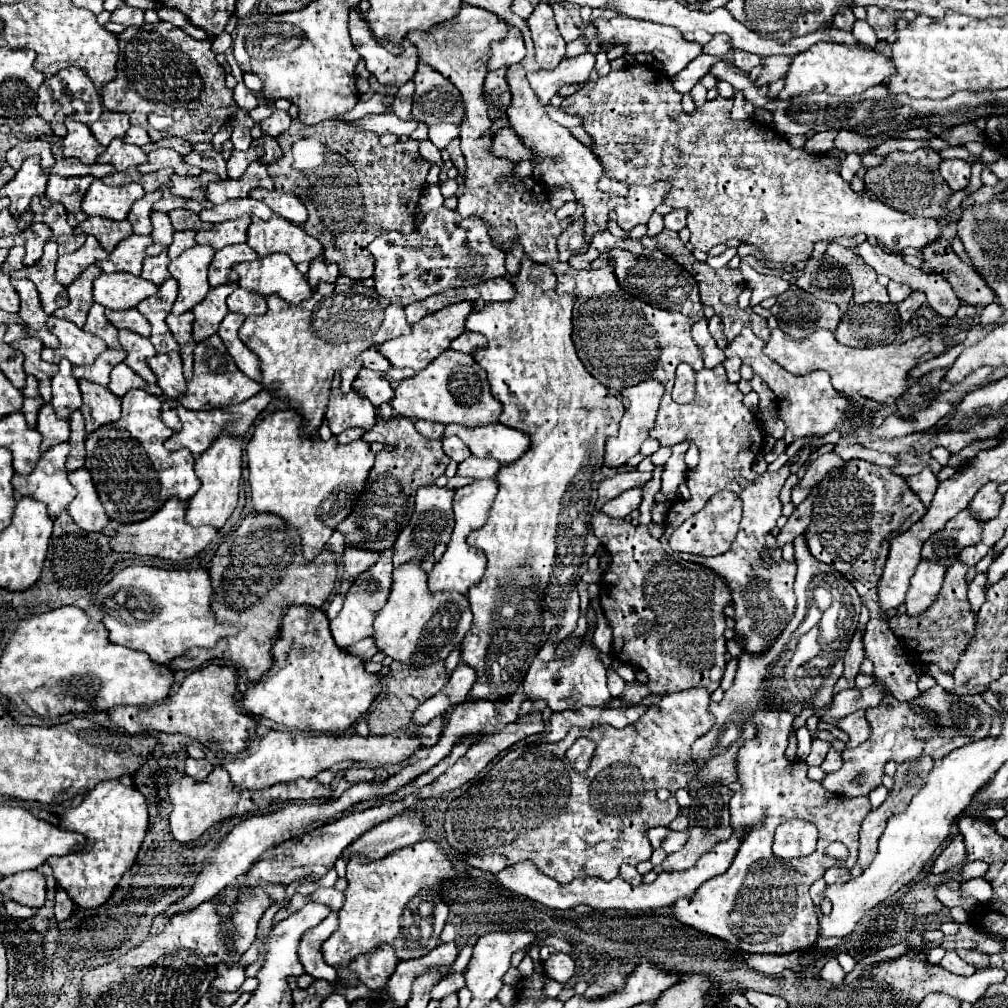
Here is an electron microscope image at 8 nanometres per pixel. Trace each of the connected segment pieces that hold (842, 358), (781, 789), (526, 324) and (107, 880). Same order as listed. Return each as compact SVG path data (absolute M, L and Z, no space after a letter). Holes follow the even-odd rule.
M773 329L769 341L763 347L763 353L771 359L775 359L781 367L785 367L793 375L805 375L815 369L825 369L831 375L831 385L845 393L853 395L859 393L863 397L869 397L879 403L887 403L889 399L899 399L905 395L905 391L915 383L915 379L909 377L909 371L917 367L923 359L923 355L933 353L939 357L951 347L953 339L945 337L941 333L927 333L921 337L915 337L905 343L889 343L889 345L875 345L875 347L861 347L853 349L835 339L831 331L817 329L805 339L793 339L781 329Z
M783 711L755 713L753 723L759 733L737 753L737 771L743 791L735 793L729 803L731 827L733 831L743 831L745 837L741 839L731 867L723 875L703 883L693 899L679 899L673 905L673 915L681 923L707 935L721 937L747 953L779 955L807 951L815 945L819 921L815 917L815 905L809 897L809 887L833 865L853 869L857 863L859 827L871 811L867 797L837 797L825 791L819 783L807 779L808 766L804 761L789 762L785 759L783 753L787 749L787 739L793 733L793 719L795 717L791 713ZM791 817L815 823L819 829L819 841L811 855L783 861L773 855L771 843L779 821L787 821ZM833 839L847 845L847 861L833 861L825 857L825 847Z
M527 255L521 259L521 267L519 267L519 273L511 277L511 283L513 287L517 289L517 295L515 299L507 301L507 305L485 305L483 309L479 311L473 311L467 321L465 321L465 327L467 331L477 331L477 333L483 333L487 337L487 347L481 347L477 351L473 351L473 357L477 359L477 363L481 363L481 367L485 367L487 371L487 379L489 379L489 385L491 385L491 393L497 401L503 403L503 413L499 417L499 421L507 427L515 427L523 433L529 433L531 435L531 447L529 451L509 463L509 465L501 465L499 473L497 473L497 481L499 481L499 493L491 505L491 511L489 511L489 517L487 517L487 523L475 531L469 533L467 537L467 543L473 545L473 547L481 547L487 555L487 571L481 579L479 585L471 587L467 597L469 597L469 603L471 603L471 611L473 611L473 629L471 629L471 635L463 641L461 645L461 661L469 667L475 669L477 673L477 681L469 693L469 701L479 701L479 699L489 699L489 701L505 701L509 699L509 695L513 695L517 691L517 687L523 685L523 679L525 679L525 673L529 669L529 663L533 661L535 653L541 651L541 647L551 639L551 631L557 627L557 639L561 641L563 637L567 637L575 625L577 625L577 619L579 619L579 595L577 595L577 583L581 581L581 575L587 571L587 561L589 557L595 553L595 549L601 545L599 539L593 535L593 529L591 529L591 517L593 517L593 509L595 509L595 501L597 501L597 485L599 481L603 481L603 473L601 473L601 467L603 467L603 453L605 453L605 441L609 435L617 435L617 429L619 429L619 419L623 415L623 405L617 397L613 397L607 387L603 387L587 369L585 365L581 363L581 359L577 357L575 353L575 345L573 345L573 339L571 339L571 309L573 309L573 303L575 297L571 295L557 295L555 287L557 287L557 281L555 281L555 275L551 271L549 265L541 265L541 263L535 263L531 261ZM491 645L493 645L493 669L489 665L489 651L491 651Z
M119 779L101 781L85 795L79 807L67 809L61 815L59 827L81 833L87 839L85 849L65 857L49 857L47 863L51 865L57 883L69 893L69 897L79 907L93 909L109 899L123 873L135 863L147 831L147 803L135 787L123 785Z

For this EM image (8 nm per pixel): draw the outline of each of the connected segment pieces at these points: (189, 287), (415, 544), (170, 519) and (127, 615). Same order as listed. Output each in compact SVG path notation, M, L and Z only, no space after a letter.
M195 245L169 263L169 273L179 283L179 297L171 309L173 315L191 311L209 293L211 285L207 281L207 267L213 261L213 255L213 247Z
M427 485L427 487L419 487L417 489L417 497L415 497L415 511L411 517L411 523L401 531L401 535L397 537L395 545L393 545L393 567L401 567L403 563L409 563L413 559L427 559L435 545L443 543L447 545L453 533L455 519L452 508L454 498L454 490L445 489L445 487L437 487L437 485Z
M169 499L155 515L151 515L151 519L145 519L141 523L133 523L133 525L121 525L117 529L117 535L111 537L111 547L115 551L161 557L161 559L171 559L171 561L185 561L185 559L195 557L211 543L211 539L217 535L219 529L215 529L211 525L191 527L185 521L187 503L189 501L183 501L183 499Z
M129 565L121 569L107 585L97 591L97 599L91 599L83 609L93 621L99 621L109 631L109 641L115 645L123 645L135 651L143 651L151 657L153 663L165 665L177 655L183 655L189 647L215 647L221 637L229 637L237 633L237 627L231 623L217 623L211 613L211 579L207 571L177 571L177 569L161 569L147 565Z

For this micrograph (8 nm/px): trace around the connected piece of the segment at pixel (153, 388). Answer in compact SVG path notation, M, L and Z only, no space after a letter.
M119 363L117 367L113 367L111 371L111 381L109 381L109 391L113 391L117 397L123 397L129 389L143 389L147 393L153 395L161 395L159 385L155 383L145 383L145 379L141 379L137 373L133 373L125 363Z

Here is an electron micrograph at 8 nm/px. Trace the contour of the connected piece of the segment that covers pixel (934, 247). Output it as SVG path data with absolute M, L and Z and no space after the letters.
M939 239L937 243L931 243L929 247L921 249L923 253L923 267L925 271L939 273L949 281L957 297L969 305L975 307L987 307L997 297L993 291L989 291L985 279L967 263L963 263L951 249L951 245L945 239Z

